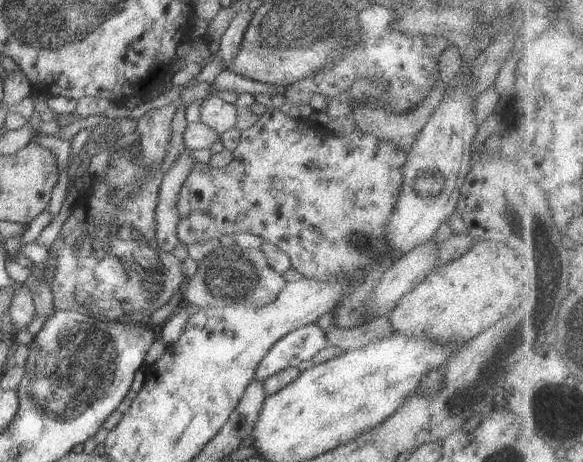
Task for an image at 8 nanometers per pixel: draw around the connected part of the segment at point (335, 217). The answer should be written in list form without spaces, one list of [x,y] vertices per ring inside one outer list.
[[[279,108],[266,109],[264,115],[240,136],[233,160],[221,169],[195,162],[178,193],[176,209],[180,213],[177,237],[186,246],[200,241],[220,239],[223,235],[248,233],[262,237],[284,251],[292,267],[307,279],[330,281],[350,275],[354,287],[334,309],[334,324],[354,329],[364,324],[364,301],[380,281],[382,273],[395,261],[388,257],[386,229],[390,213],[402,191],[407,153],[393,142],[383,141],[360,131],[336,135],[320,123],[285,117]]]

